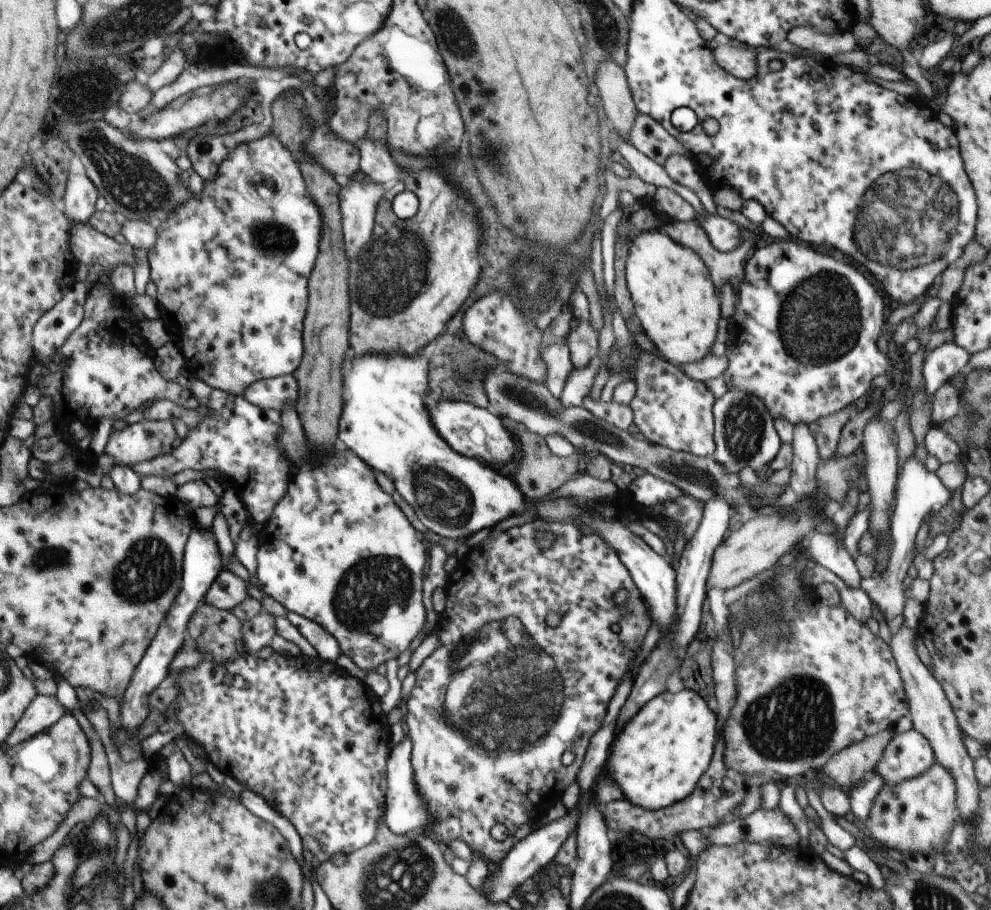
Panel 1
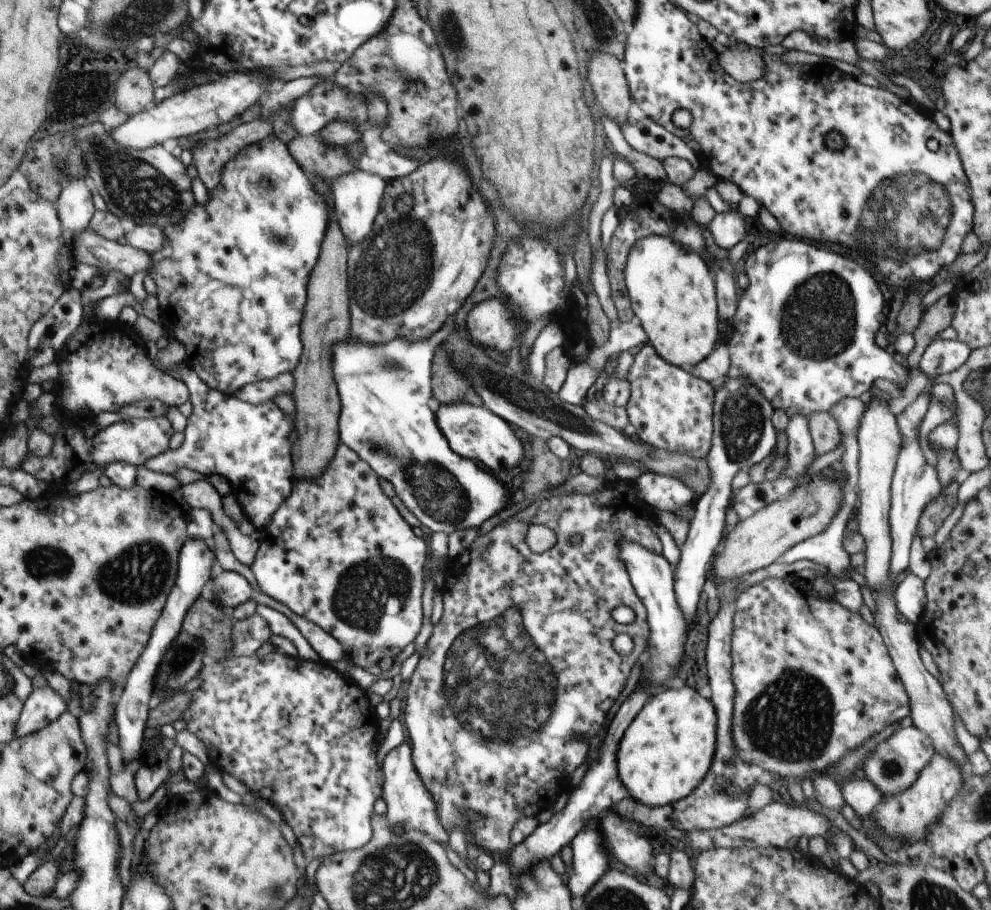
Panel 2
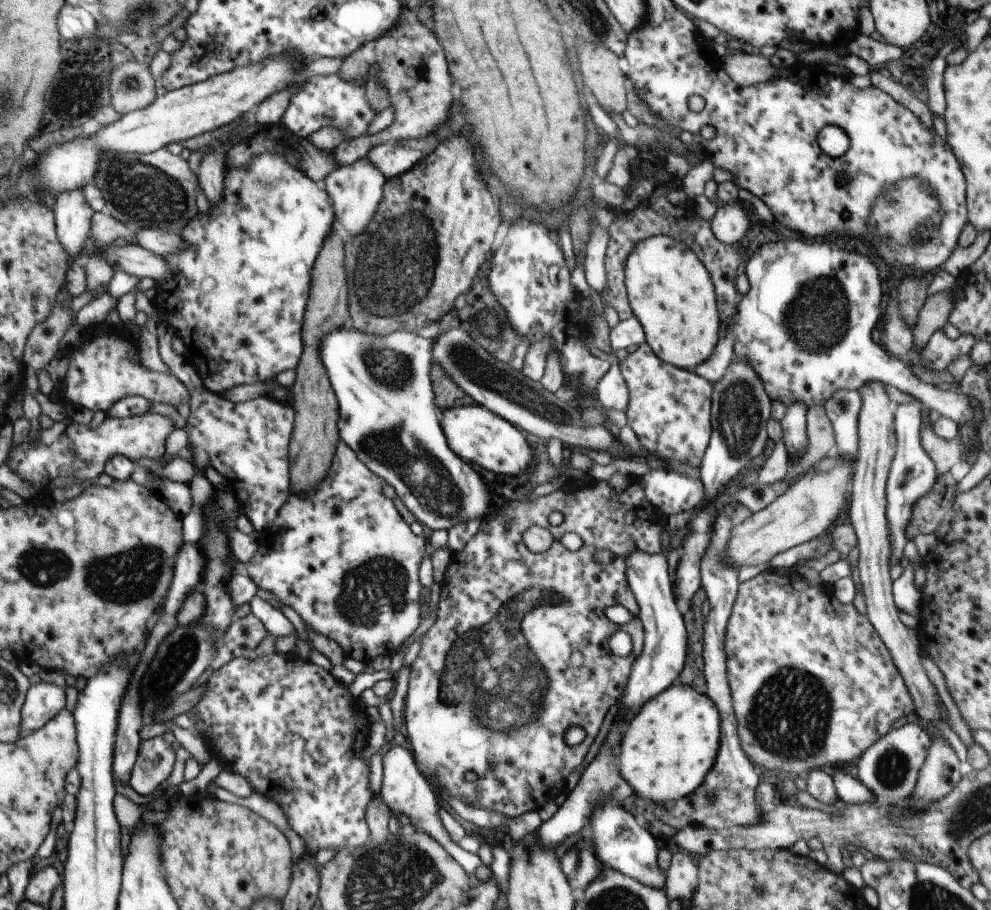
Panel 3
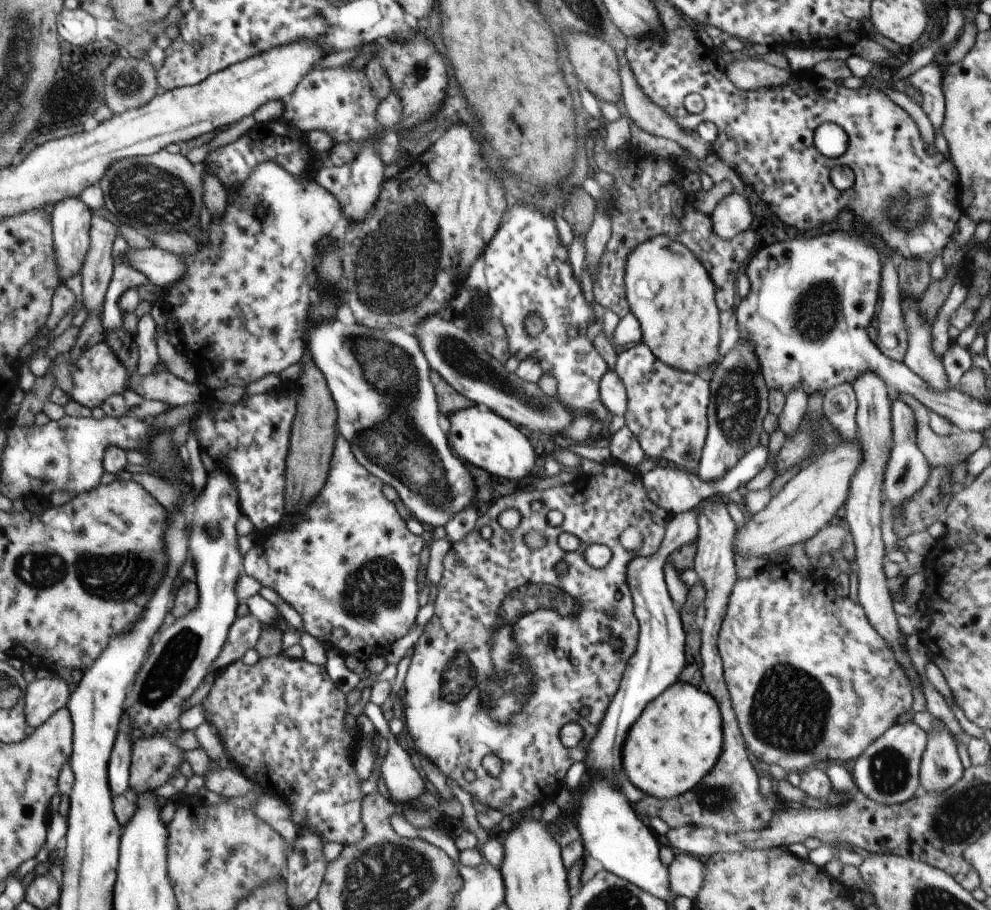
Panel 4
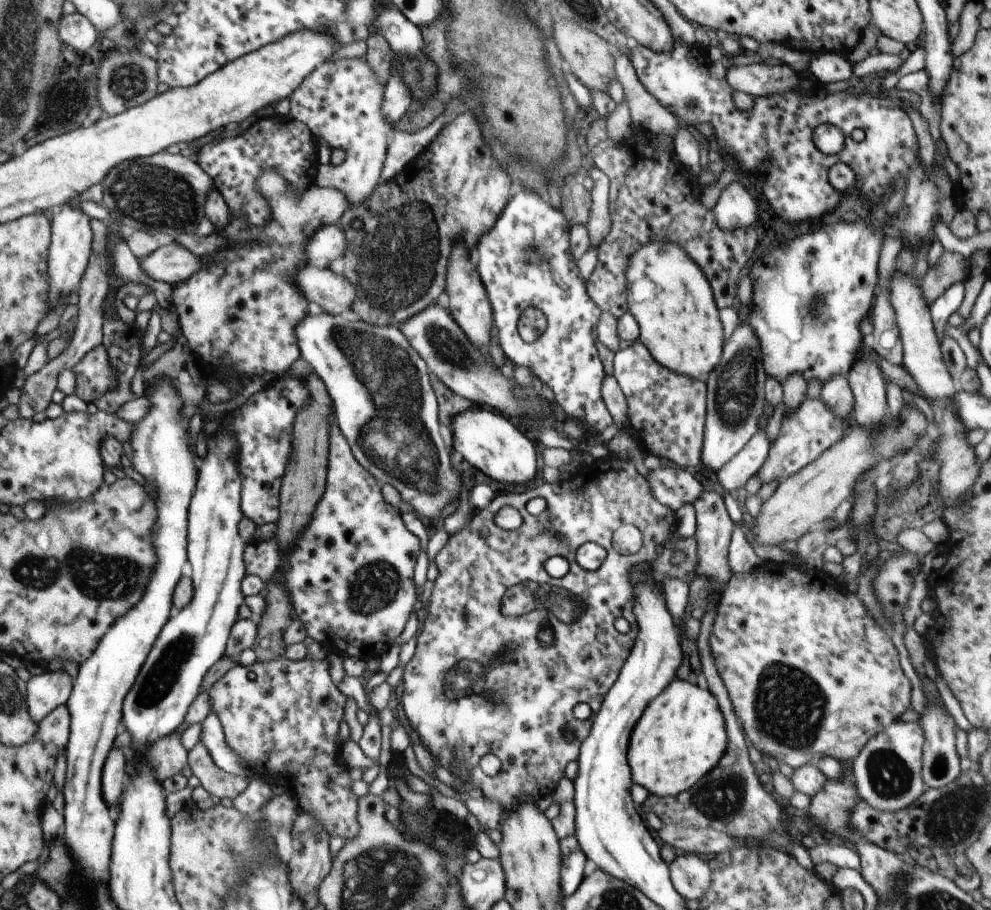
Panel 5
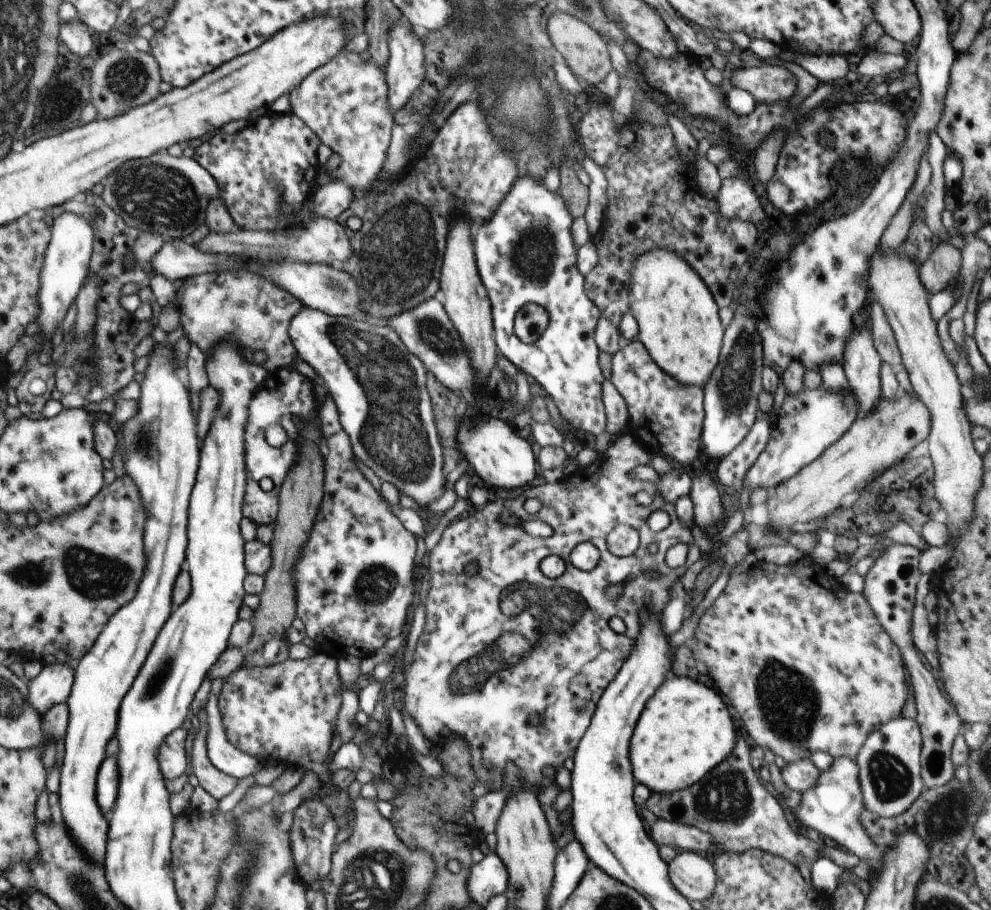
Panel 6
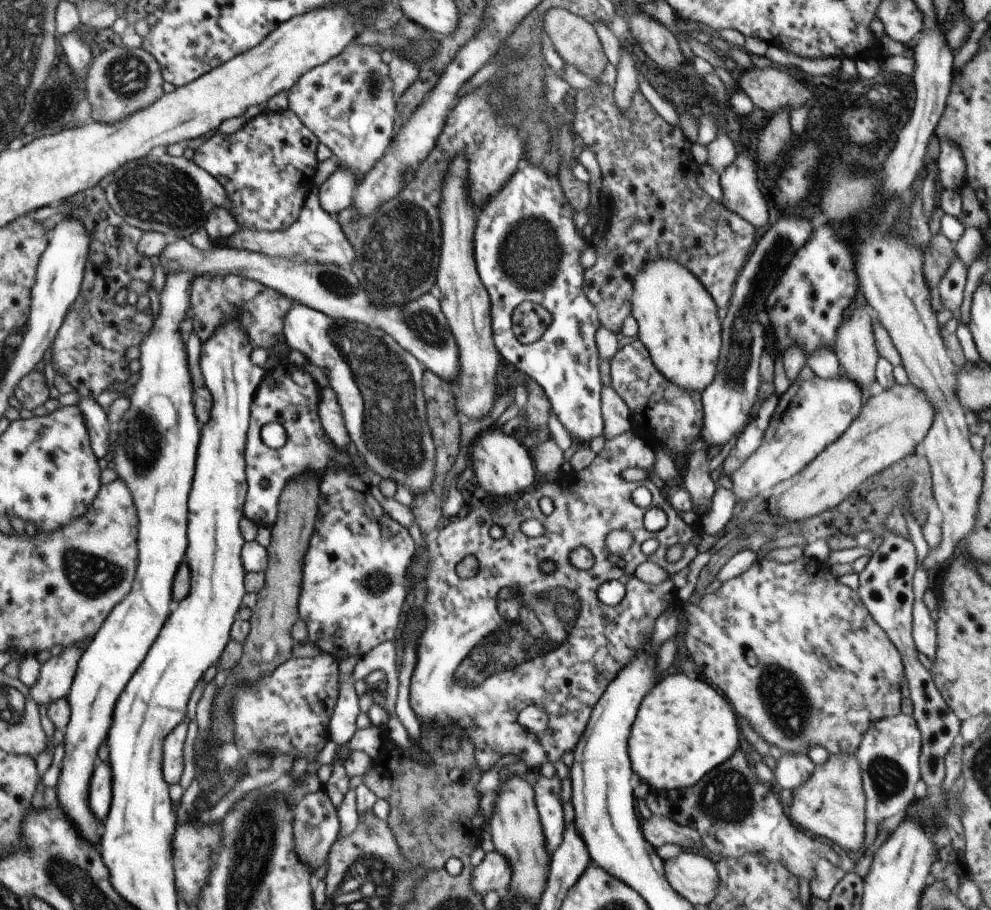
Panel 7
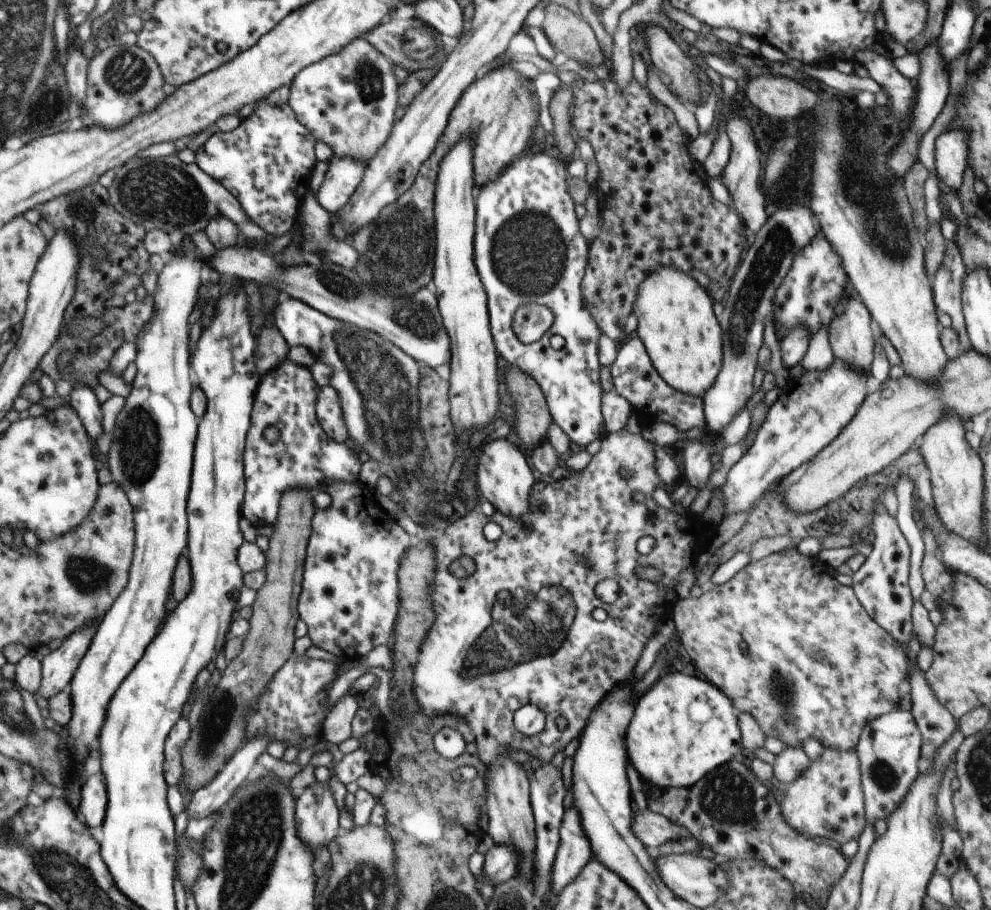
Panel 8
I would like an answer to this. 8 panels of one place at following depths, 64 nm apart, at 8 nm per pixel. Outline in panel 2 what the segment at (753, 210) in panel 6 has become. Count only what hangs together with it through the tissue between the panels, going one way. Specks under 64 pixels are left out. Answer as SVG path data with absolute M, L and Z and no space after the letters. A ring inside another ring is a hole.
M740 211L718 213L710 224L708 232L712 234L716 246L730 250L744 238L749 238L746 233L746 224Z

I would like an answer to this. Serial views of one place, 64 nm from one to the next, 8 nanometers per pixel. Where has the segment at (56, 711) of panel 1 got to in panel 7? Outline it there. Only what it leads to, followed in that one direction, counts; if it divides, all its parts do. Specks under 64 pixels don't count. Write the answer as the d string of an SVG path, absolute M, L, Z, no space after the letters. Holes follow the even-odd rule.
M68 646L60 656L51 657L42 664L36 684L29 689L32 700L48 706L60 698L67 698L82 654L80 646Z

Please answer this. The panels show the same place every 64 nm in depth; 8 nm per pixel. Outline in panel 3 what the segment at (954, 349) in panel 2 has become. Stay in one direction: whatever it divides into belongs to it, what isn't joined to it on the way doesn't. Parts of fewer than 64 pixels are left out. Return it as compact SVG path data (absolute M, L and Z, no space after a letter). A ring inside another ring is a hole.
M937 331L922 350L924 369L932 371L947 370L948 364L959 354L969 355L975 343L974 336L961 335L957 340L950 340L942 331Z

